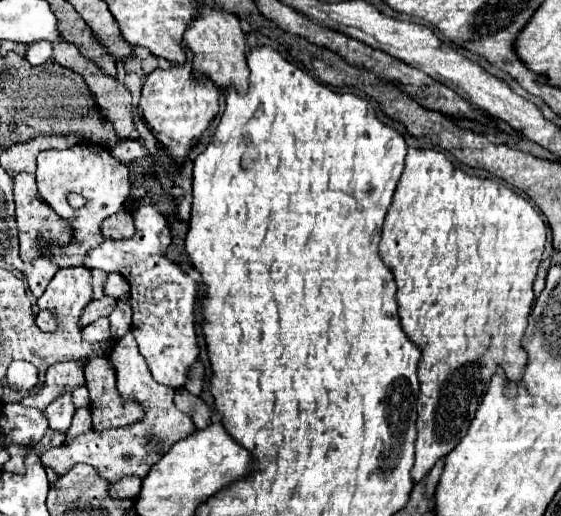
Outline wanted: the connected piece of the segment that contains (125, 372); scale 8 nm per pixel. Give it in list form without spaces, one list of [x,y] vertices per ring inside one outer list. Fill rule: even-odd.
[[[125,335],[119,339],[117,347],[113,349],[113,359],[115,359],[113,361],[115,369],[119,373],[119,387],[117,387],[119,395],[127,401],[129,399],[137,401],[145,411],[145,419],[139,423],[133,423],[131,427],[121,427],[121,429],[107,429],[107,431],[89,429],[87,433],[77,435],[69,445],[59,445],[45,451],[41,455],[41,461],[45,467],[51,467],[57,475],[65,475],[73,465],[85,463],[95,467],[97,473],[109,483],[119,481],[125,475],[137,475],[143,479],[149,473],[151,465],[157,463],[157,459],[161,459],[167,453],[167,449],[171,449],[177,441],[197,431],[193,421],[175,407],[173,403],[175,391],[171,387],[159,385],[153,379],[131,335]]]

